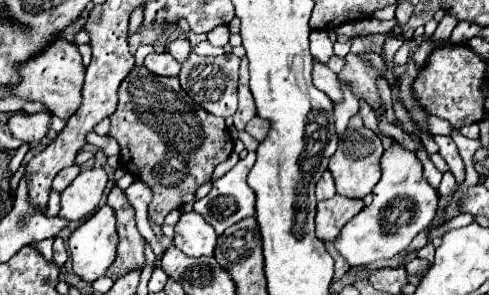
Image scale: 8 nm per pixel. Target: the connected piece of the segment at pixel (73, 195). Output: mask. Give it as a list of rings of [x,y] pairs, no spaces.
[[[103,169],[81,171],[73,183],[61,193],[59,217],[67,221],[79,221],[89,215],[101,201],[103,189],[107,185],[107,173]]]

